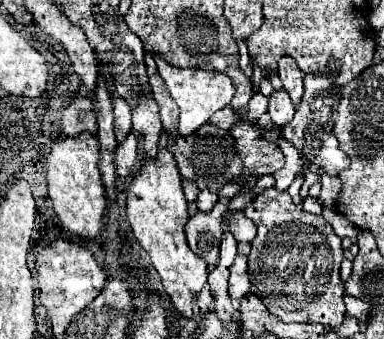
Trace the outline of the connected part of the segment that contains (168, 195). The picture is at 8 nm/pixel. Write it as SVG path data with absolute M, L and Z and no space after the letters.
M166 132L162 134L158 156L154 160L148 160L144 168L138 172L138 176L132 180L126 198L126 214L128 222L132 224L136 240L150 254L152 264L162 278L170 302L184 318L192 318L198 292L206 286L208 270L206 262L194 256L194 252L188 248L184 234L184 224L188 218L188 202L182 192L182 178L178 174L178 168L174 166L174 156L166 150L164 142L166 142Z

